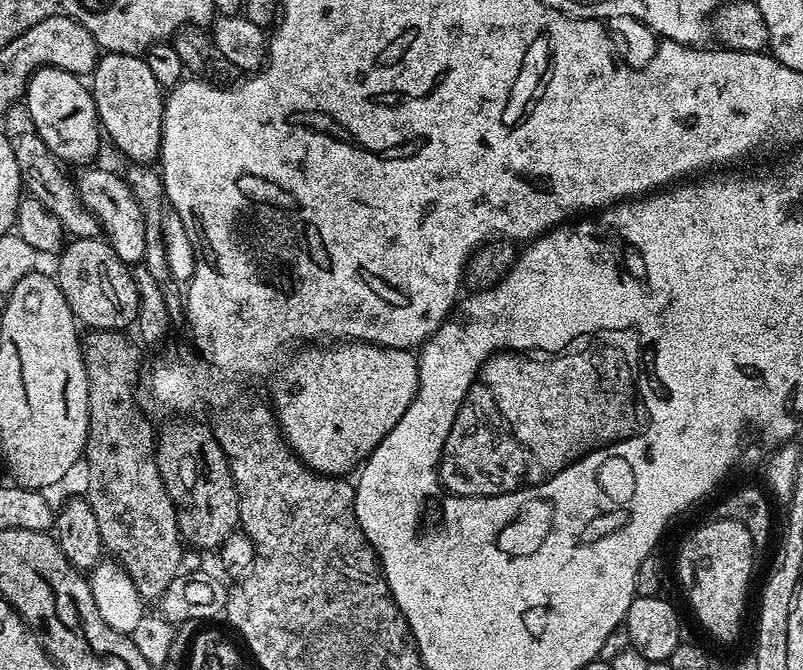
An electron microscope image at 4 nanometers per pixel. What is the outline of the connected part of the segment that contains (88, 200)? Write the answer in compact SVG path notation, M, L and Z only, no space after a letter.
M88 166L83 169L84 172L80 177L76 176L74 183L76 193L82 198L82 202L92 212L93 218L99 224L103 239L108 241L110 247L114 250L114 254L118 254L118 258L126 265L138 264L143 261L144 251L146 250L146 238L144 237L144 219L142 218L142 210L138 206L138 202L132 197L132 191L128 185L127 179L123 175L115 176L112 172L107 172L104 168L92 168L96 166Z

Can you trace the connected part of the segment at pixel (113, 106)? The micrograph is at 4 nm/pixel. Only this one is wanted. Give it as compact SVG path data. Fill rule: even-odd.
M104 52L96 61L96 69L90 74L90 91L94 98L100 127L112 139L113 144L138 166L148 166L160 155L162 118L164 117L165 89L160 87L158 78L150 66L146 66L143 55L131 56L121 52Z

